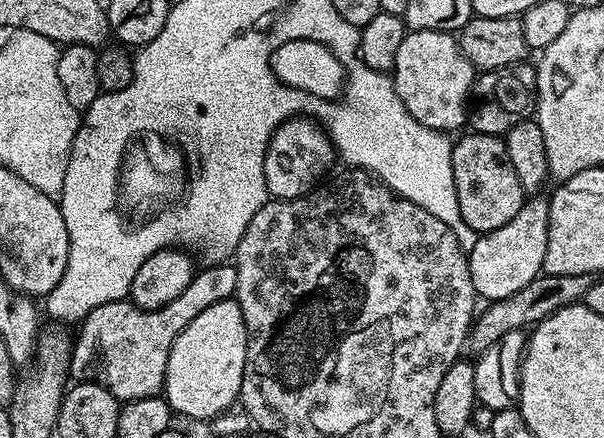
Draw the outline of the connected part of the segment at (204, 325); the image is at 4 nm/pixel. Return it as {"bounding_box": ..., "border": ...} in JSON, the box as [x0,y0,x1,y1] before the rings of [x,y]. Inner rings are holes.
{"bounding_box":[162,301,247,420],"border":[[[239,301],[213,302],[173,342],[169,350],[167,373],[163,379],[162,395],[172,413],[188,416],[191,420],[211,420],[219,416],[239,399],[241,378],[245,374],[247,331]]]}

